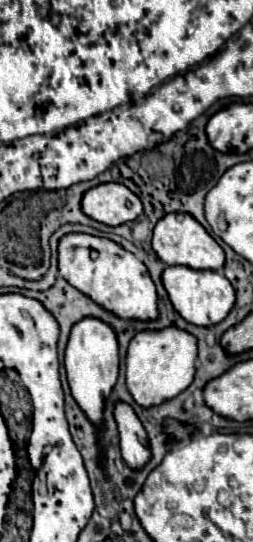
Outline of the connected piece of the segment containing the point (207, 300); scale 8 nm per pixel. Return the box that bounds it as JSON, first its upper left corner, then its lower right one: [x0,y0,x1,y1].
[162,265,236,327]

